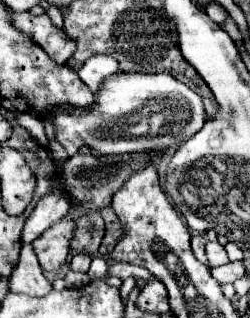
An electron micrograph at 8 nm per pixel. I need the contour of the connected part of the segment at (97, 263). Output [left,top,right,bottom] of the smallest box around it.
[89,255,107,279]

